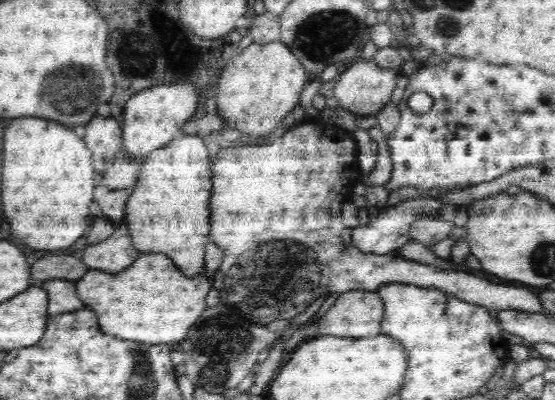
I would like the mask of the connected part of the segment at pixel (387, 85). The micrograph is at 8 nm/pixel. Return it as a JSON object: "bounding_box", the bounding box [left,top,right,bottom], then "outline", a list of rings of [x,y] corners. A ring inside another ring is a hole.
{"bounding_box":[334,60,400,120],"outline":[[[357,60],[352,63],[336,80],[334,96],[339,100],[339,110],[346,110],[354,115],[354,120],[364,116],[376,116],[396,88],[396,78],[400,73],[386,68],[380,68],[376,63],[368,60]]]}

